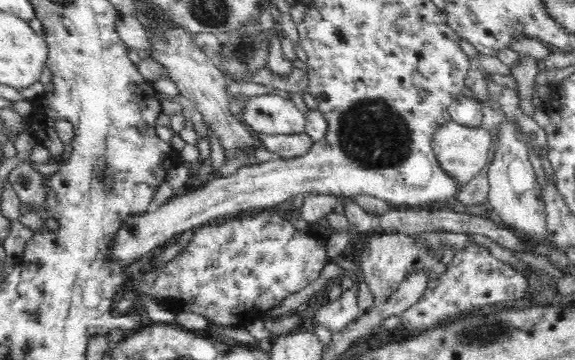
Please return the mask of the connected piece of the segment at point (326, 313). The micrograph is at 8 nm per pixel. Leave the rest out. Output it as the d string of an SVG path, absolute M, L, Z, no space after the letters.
M357 266L355 271L351 271L353 285L341 293L339 299L328 301L325 306L317 309L314 318L326 326L328 329L341 331L347 325L354 323L364 312L359 308L357 296L359 293L359 285L361 285L362 269Z

